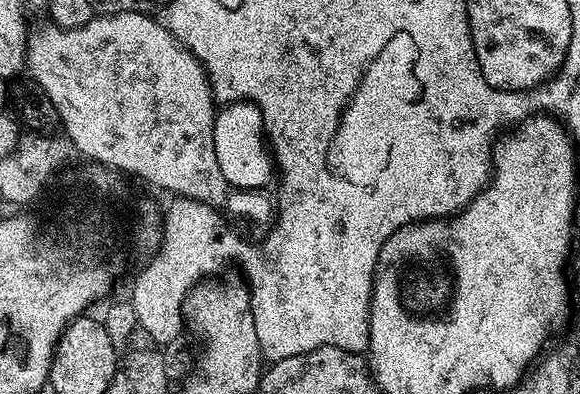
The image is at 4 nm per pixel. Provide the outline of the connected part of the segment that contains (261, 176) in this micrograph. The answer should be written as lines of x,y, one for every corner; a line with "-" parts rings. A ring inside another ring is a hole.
248,100
233,101
217,110
212,122
216,166
221,180
235,190
261,190
274,177
274,159
264,132
261,111

